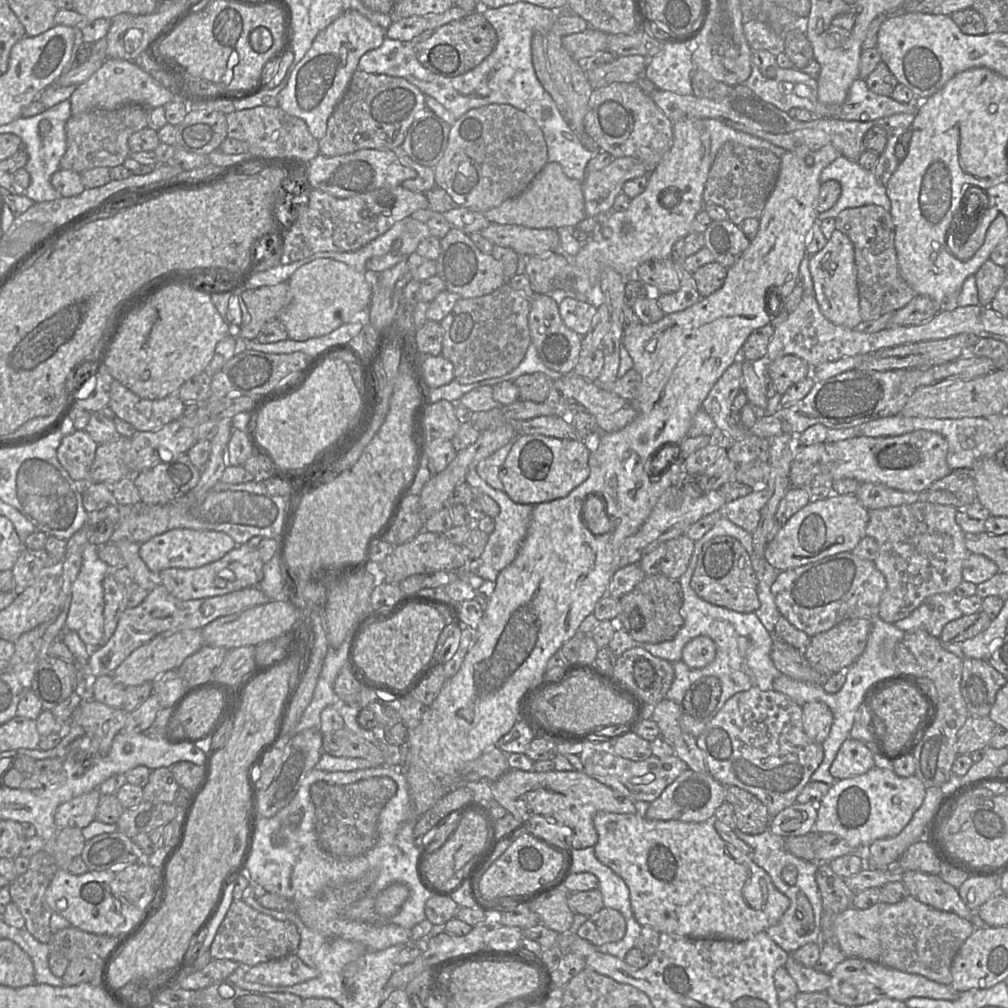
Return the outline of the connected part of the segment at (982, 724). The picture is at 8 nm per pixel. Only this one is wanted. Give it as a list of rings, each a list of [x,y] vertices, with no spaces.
[[[970,716],[957,734],[956,750],[959,755],[969,755],[989,747],[997,724],[989,717]]]

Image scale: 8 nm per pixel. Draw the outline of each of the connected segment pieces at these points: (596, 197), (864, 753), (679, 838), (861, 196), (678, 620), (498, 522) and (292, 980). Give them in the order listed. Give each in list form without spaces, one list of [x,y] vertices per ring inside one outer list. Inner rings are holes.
[[[618,157],[601,170],[587,173],[582,181],[587,217],[603,217],[612,211],[616,197],[628,180],[648,175],[643,163],[633,157]]]
[[[848,737],[831,764],[830,773],[836,780],[848,779],[868,772],[877,764],[887,765],[887,762],[887,757],[877,748],[874,755],[866,744]]]
[[[600,811],[593,824],[598,834],[597,859],[626,883],[634,918],[659,933],[695,939],[747,940],[777,924],[790,905],[769,874],[744,852],[724,841],[711,821],[649,820],[642,812],[619,814]]]
[[[843,156],[838,157],[826,166],[820,181],[835,180],[841,188],[837,202],[827,211],[818,214],[818,221],[836,216],[842,210],[865,205],[881,206],[890,210],[891,201],[873,171],[864,169],[857,161],[849,160]]]
[[[662,573],[647,575],[631,591],[619,598],[621,611],[616,619],[636,642],[659,643],[674,638],[684,623],[683,590],[677,579]]]
[[[476,466],[467,472],[466,482],[474,491],[484,493],[492,498],[500,508],[499,514],[494,518],[494,531],[488,535],[489,538],[484,551],[478,558],[470,559],[466,565],[469,575],[476,575],[491,586],[496,581],[500,571],[514,560],[520,550],[526,537],[530,516],[535,505],[516,503],[503,490],[492,488],[478,475]]]
[[[294,953],[248,967],[245,979],[264,985],[294,986],[318,975],[317,970],[306,965]]]

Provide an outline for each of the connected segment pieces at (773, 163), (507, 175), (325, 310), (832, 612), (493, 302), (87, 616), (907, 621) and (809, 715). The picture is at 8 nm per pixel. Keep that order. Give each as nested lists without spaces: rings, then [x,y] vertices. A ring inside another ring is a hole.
[[[735,142],[725,143],[717,153],[705,184],[705,203],[725,208],[729,222],[740,225],[746,219],[760,219],[773,192],[781,159],[766,149],[756,149]]]
[[[489,104],[468,110],[452,124],[445,154],[434,167],[435,183],[445,190],[458,206],[484,213],[501,205],[505,200],[517,197],[524,192],[548,161],[547,145],[543,132],[530,116],[509,104]]]
[[[318,258],[298,268],[288,280],[288,291],[278,319],[284,324],[288,338],[306,341],[331,333],[370,306],[371,280],[349,265],[330,258]]]
[[[853,551],[779,571],[771,586],[781,616],[811,637],[844,620],[877,615],[885,589],[886,578],[875,562],[860,558]]]
[[[508,283],[484,296],[460,298],[451,312],[440,321],[443,329],[441,355],[453,364],[454,380],[461,384],[469,384],[503,376],[514,370],[525,357],[531,344],[530,308],[530,298],[513,289]]]
[[[88,544],[83,551],[81,568],[71,587],[71,602],[65,628],[77,632],[91,649],[99,647],[103,635],[103,580],[112,571],[112,568],[98,557],[97,551],[98,546],[95,544]]]
[[[940,593],[926,598],[908,617],[896,621],[894,625],[905,633],[925,630],[939,638],[947,623],[963,615],[954,593]]]
[[[822,701],[807,702],[801,708],[805,734],[814,742],[822,744],[828,737],[833,723],[831,709]]]

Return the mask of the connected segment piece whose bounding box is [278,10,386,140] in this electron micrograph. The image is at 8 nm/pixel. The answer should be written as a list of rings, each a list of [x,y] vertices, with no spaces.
[[[356,10],[342,13],[315,38],[311,48],[291,70],[278,94],[278,106],[286,113],[304,120],[311,135],[320,140],[327,131],[327,122],[343,99],[360,58],[380,47],[386,29],[372,23]]]

